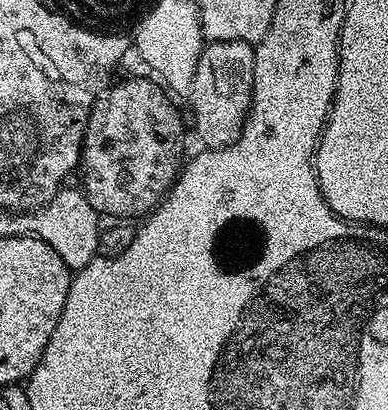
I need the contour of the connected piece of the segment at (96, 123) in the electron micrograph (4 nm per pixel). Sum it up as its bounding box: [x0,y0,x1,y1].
[81,77,182,219]

